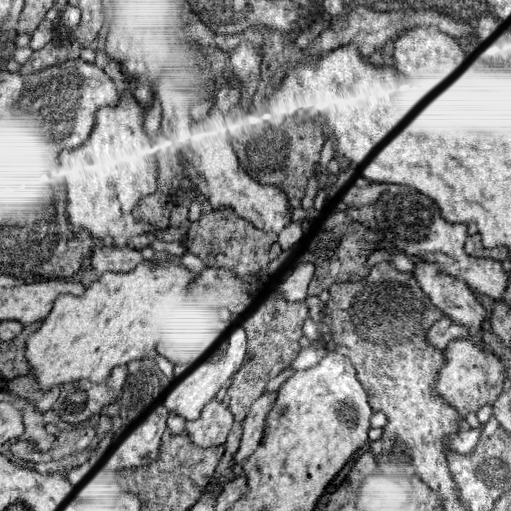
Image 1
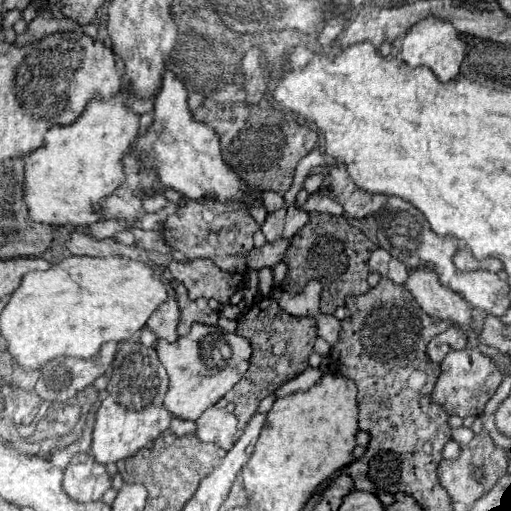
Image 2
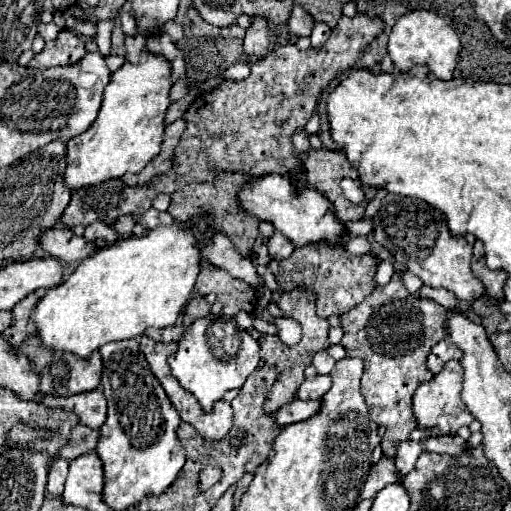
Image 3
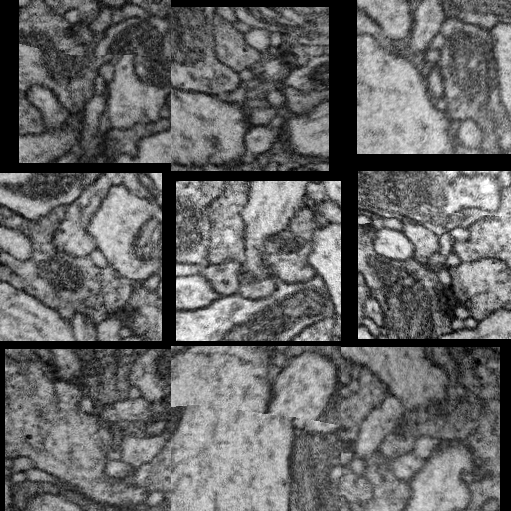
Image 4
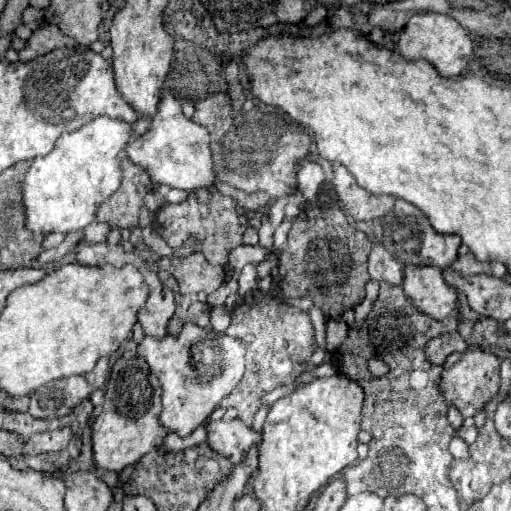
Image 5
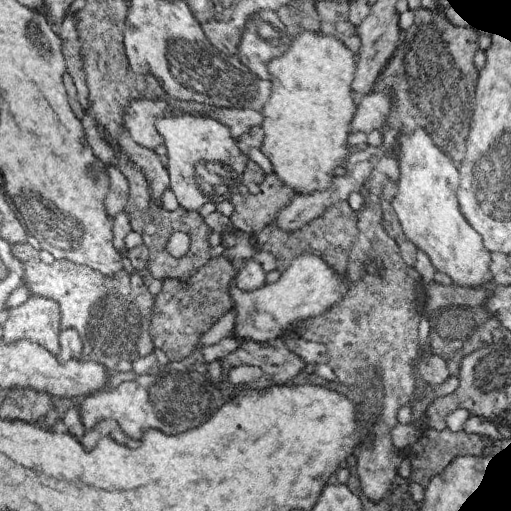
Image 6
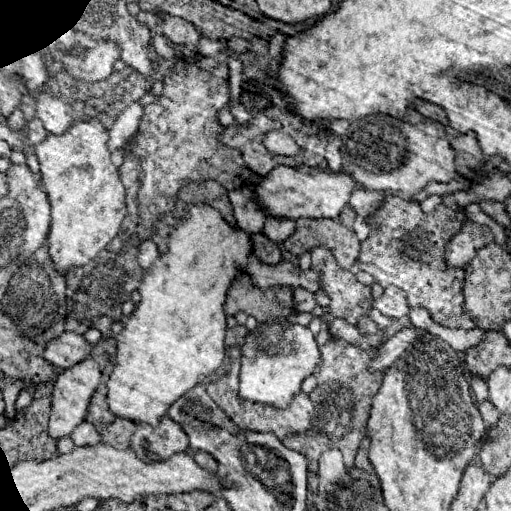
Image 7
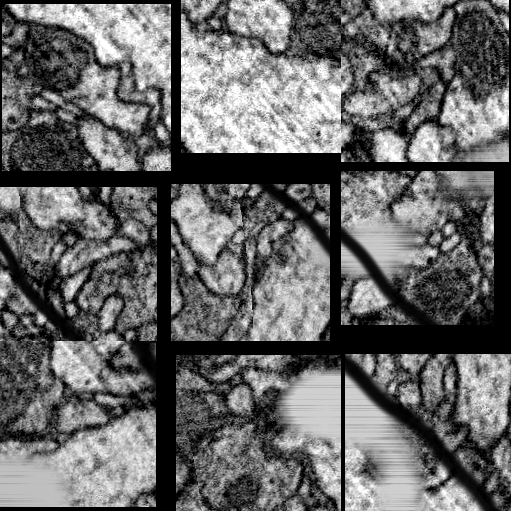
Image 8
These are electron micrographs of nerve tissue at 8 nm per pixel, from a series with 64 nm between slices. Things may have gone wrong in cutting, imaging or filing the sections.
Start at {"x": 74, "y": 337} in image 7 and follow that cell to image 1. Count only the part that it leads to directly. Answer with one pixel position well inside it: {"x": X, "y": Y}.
{"x": 104, "y": 259}

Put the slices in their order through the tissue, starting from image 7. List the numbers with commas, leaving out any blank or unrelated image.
7, 4, 3, 6, 8, 1, 2, 5

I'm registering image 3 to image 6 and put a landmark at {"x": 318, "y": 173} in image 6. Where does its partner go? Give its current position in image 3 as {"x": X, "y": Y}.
{"x": 161, "y": 250}

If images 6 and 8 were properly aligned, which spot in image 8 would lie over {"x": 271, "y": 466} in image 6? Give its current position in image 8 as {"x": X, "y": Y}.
{"x": 245, "y": 95}

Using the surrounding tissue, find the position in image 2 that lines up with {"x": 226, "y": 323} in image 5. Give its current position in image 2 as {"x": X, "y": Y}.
{"x": 232, "y": 326}

